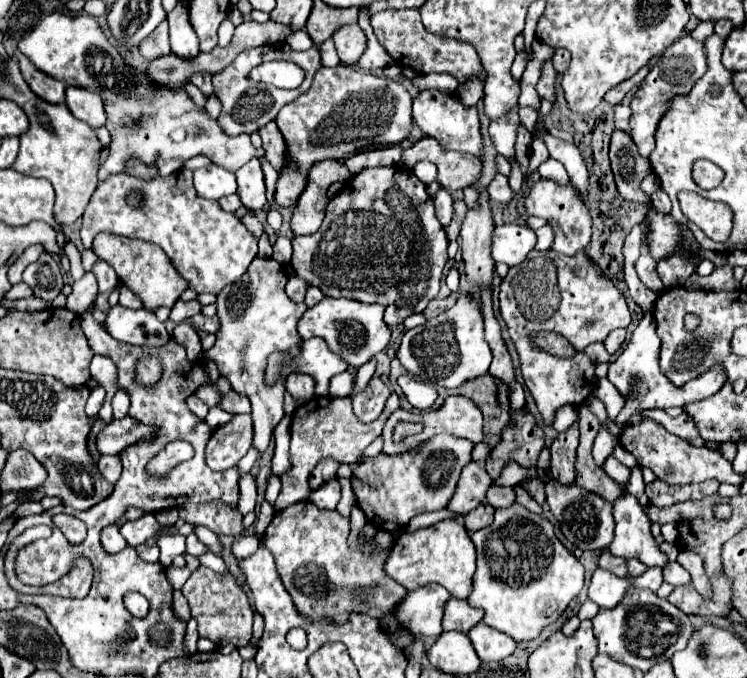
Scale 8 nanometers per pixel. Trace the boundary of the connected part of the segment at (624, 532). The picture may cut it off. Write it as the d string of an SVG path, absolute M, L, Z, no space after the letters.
M622 492L620 498L616 498L614 508L614 540L610 544L610 550L614 556L622 558L640 558L646 566L664 566L666 554L658 550L658 544L654 536L650 534L650 520L646 512L642 510L638 498L630 492Z

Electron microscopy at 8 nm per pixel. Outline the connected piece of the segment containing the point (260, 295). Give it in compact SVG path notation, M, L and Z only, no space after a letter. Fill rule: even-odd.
M254 258L250 268L246 270L240 282L226 286L216 300L218 318L222 322L216 332L216 344L206 352L220 370L220 374L232 384L234 392L244 394L252 402L252 418L254 418L254 440L252 446L258 452L264 452L270 444L272 432L276 424L284 418L284 386L278 382L276 386L264 384L264 366L266 358L272 352L284 350L288 354L296 354L302 342L296 322L302 318L306 304L294 302L286 296L284 286L288 276L286 270L272 258Z

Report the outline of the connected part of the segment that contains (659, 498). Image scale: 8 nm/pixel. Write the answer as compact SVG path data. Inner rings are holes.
M654 480L650 484L646 484L646 496L650 498L650 502L654 502L656 506L664 508L664 506L672 506L678 502L678 498L694 498L694 496L706 496L706 494L716 494L718 490L718 482L710 480L704 484L682 484L682 486L670 486L662 480ZM706 484L706 488L704 488Z

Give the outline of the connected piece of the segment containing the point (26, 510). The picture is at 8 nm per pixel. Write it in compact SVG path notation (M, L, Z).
M24 502L24 504L20 504L20 506L16 508L14 516L16 516L16 518L20 518L20 516L40 514L40 512L44 512L44 508L42 508L42 504L40 504L40 502Z

